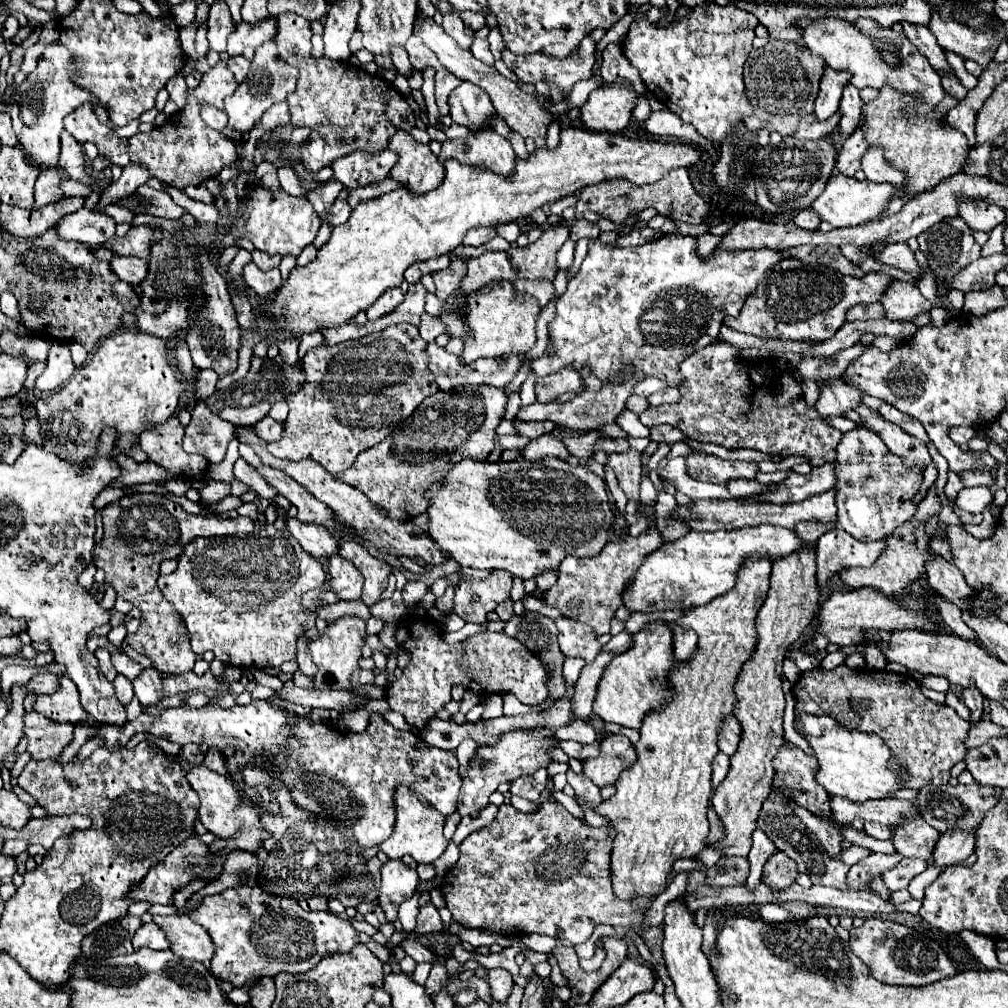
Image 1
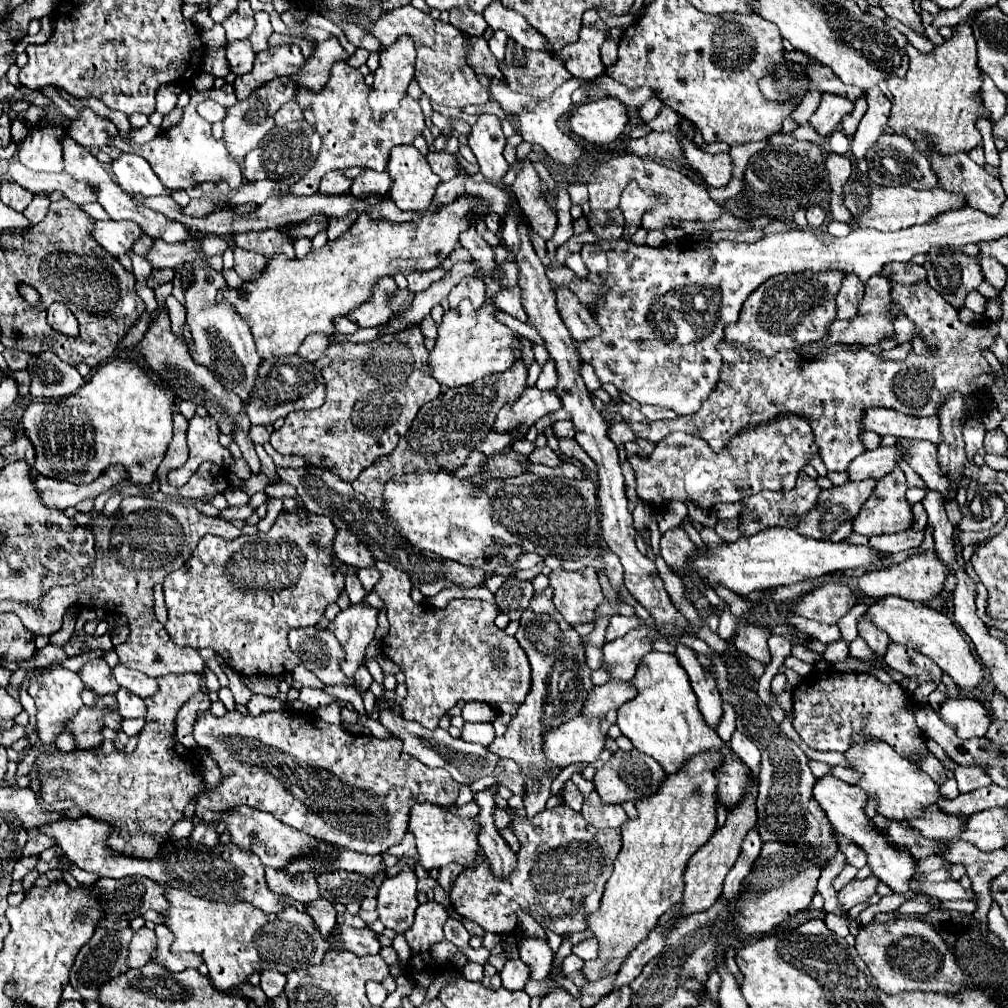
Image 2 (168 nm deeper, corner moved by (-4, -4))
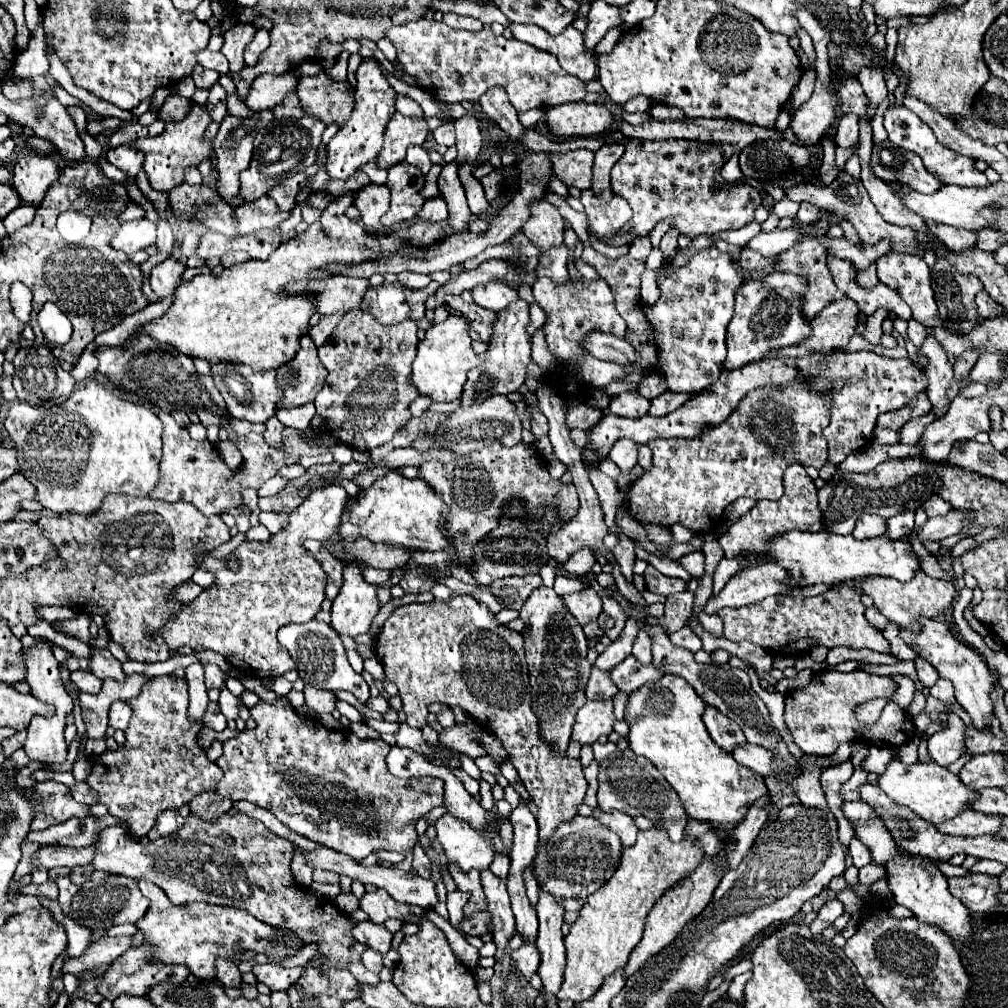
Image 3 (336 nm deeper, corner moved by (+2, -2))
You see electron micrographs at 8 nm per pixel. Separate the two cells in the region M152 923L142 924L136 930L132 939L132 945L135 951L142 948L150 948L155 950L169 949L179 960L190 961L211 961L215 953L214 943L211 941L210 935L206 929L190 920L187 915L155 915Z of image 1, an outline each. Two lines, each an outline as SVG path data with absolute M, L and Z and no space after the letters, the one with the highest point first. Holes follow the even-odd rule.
M155 915L152 919L166 935L170 951L179 960L211 961L215 953L214 943L206 929L190 920L187 915Z
M152 923L142 924L136 930L132 939L132 945L135 951L142 948L150 948L155 950L170 949L170 943L166 940L166 935L162 929Z

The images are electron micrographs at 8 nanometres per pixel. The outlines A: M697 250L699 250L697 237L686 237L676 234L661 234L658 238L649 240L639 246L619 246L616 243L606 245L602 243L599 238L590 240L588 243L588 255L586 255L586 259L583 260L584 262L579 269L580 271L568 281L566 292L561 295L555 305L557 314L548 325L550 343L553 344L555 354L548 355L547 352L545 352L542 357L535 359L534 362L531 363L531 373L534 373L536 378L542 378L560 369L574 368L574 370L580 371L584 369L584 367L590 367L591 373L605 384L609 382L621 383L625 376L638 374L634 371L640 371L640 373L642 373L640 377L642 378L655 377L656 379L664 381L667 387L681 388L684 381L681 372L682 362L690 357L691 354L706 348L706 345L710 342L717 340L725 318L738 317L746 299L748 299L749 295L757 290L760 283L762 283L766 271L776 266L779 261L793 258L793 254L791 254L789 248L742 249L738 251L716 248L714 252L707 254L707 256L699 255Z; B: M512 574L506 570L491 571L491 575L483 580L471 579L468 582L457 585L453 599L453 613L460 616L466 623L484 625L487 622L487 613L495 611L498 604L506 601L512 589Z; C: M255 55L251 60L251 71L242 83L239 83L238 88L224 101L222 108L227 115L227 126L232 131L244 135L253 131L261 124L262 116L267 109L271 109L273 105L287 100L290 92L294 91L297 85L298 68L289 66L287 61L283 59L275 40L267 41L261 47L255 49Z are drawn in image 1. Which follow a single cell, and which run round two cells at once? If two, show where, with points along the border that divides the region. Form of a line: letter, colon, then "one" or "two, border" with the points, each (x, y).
A: one
B: one
C: one

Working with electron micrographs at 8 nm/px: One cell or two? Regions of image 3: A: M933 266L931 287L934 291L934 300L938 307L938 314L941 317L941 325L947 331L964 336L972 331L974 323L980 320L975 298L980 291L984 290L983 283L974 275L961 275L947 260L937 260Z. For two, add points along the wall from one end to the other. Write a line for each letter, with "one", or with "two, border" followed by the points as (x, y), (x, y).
A: one

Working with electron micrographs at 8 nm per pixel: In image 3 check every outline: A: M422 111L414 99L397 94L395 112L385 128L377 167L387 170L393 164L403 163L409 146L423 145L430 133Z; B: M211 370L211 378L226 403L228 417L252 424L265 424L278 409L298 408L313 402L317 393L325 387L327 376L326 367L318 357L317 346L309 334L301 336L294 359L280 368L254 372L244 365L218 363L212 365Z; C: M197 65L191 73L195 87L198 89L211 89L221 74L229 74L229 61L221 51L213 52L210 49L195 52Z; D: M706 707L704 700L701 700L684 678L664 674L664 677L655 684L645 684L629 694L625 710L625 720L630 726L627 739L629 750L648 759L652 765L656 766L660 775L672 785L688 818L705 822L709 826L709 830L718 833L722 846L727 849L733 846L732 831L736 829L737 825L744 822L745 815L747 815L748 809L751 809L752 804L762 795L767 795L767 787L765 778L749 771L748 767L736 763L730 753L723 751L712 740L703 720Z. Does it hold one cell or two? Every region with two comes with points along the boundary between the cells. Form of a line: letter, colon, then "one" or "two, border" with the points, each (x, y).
A: two, border (395, 112), (411, 116), (423, 116)
B: two, border (279, 368), (276, 378), (282, 388), (283, 397), (277, 405), (278, 408)
C: two, border (197, 64), (199, 63), (206, 68), (217, 70), (221, 73)
D: one

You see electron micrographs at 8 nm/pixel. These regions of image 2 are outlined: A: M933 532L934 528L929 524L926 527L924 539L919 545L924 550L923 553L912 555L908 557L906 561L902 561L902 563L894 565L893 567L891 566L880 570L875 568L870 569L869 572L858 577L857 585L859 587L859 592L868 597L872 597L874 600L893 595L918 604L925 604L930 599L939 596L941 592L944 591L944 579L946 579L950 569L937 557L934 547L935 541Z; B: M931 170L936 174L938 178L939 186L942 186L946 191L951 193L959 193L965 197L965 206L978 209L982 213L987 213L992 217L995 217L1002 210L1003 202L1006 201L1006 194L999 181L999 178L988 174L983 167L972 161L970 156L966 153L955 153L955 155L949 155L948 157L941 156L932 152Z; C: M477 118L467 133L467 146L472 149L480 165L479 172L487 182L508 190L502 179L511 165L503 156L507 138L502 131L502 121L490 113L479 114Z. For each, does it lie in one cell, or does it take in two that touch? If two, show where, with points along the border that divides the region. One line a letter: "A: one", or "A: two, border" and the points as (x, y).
A: one
B: one
C: one

